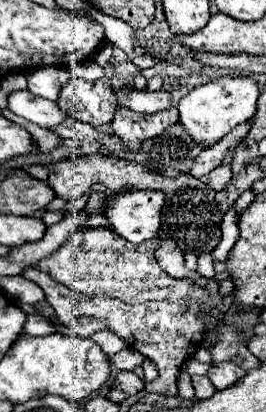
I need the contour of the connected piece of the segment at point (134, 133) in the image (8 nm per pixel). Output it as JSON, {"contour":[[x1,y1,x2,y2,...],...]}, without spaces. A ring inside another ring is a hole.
{"contour":[[121,107,115,113,111,125,115,129,115,135,119,135,131,147,139,147,143,139,161,135,163,129,167,129,175,121,177,121,177,111,159,111,155,115,143,115,143,113,129,111,127,107]]}

